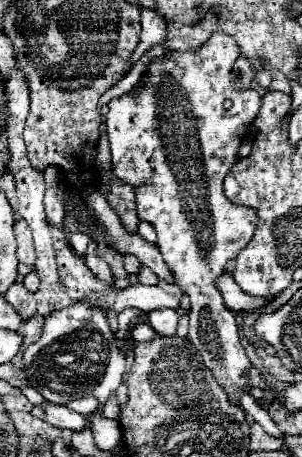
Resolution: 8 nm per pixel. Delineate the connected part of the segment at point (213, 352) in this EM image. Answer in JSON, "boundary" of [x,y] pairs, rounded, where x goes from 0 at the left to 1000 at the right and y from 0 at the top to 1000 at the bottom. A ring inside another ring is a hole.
{"boundary":[[[709,72],[682,98],[656,112],[570,112],[556,129],[530,125],[497,142],[497,155],[470,168],[483,186],[437,199],[397,217],[364,221],[364,243],[351,252],[351,295],[371,335],[371,379],[437,409],[450,409],[450,462],[457,475],[497,488],[523,510],[523,545],[543,571],[576,597],[583,624],[629,650],[629,751],[669,777],[675,799],[702,812],[722,842],[748,856],[755,877],[795,886],[795,869],[828,860],[834,842],[808,821],[828,812],[834,794],[808,772],[795,751],[788,711],[775,685],[748,676],[728,637],[709,615],[742,597],[742,584],[788,549],[821,536],[848,505],[854,470],[828,453],[775,449],[735,422],[735,400],[748,379],[788,352],[788,322],[834,274],[868,212],[841,195],[781,195],[762,177],[762,155],[788,129],[788,98],[768,81],[742,72]],[[762,217],[768,234],[748,239],[742,221]]]}

